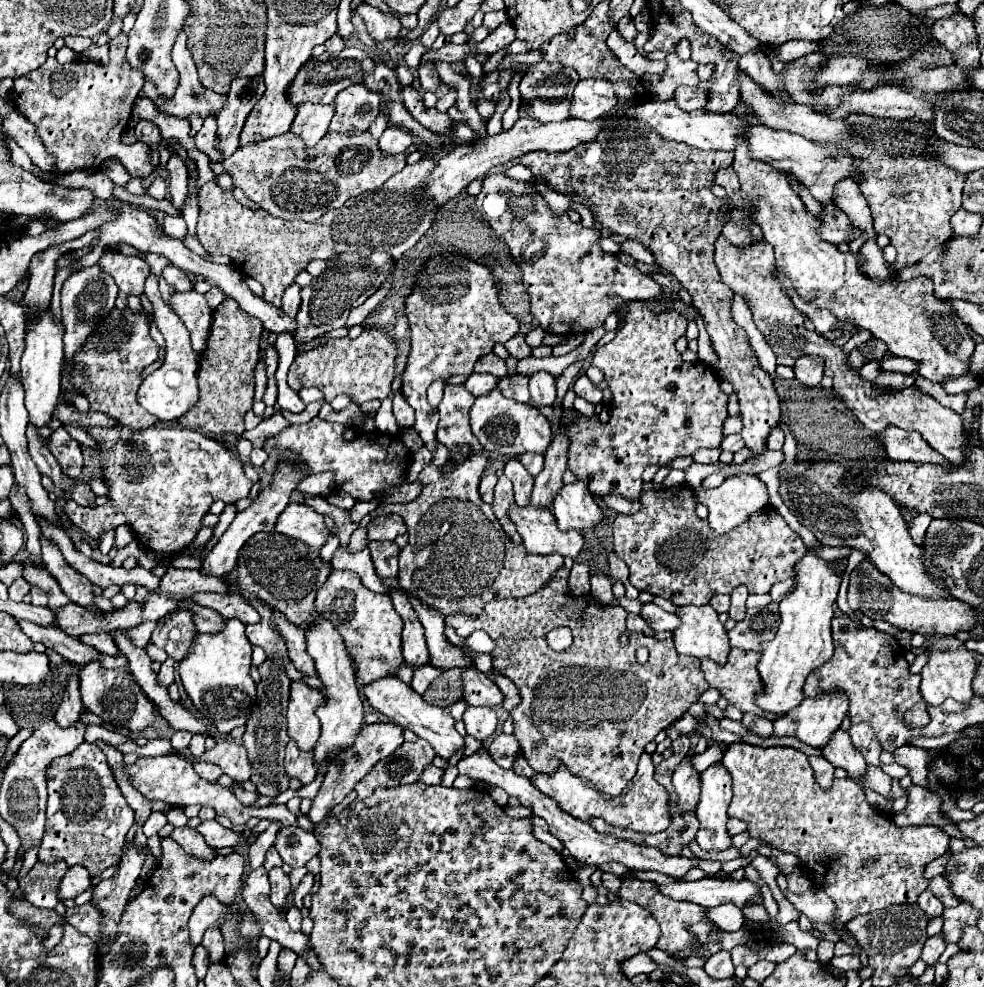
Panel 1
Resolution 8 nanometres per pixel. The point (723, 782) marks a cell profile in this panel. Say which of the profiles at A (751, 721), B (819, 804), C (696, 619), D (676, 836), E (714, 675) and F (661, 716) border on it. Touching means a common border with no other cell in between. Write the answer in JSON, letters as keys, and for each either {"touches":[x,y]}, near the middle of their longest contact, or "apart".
{"A":"apart","B":{"touches":[731,787]},"C":"apart","D":{"touches":[698,823]},"E":"apart","F":"apart"}

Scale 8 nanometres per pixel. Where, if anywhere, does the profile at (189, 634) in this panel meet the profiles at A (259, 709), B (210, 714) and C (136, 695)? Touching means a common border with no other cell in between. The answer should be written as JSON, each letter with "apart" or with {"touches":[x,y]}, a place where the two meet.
{"A":"apart","B":{"touches":[190,649]},"C":"apart"}

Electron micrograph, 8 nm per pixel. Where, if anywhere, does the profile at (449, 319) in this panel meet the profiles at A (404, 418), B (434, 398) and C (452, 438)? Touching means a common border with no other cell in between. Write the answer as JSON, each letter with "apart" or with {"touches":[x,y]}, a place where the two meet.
{"A":{"touches":[409,405]},"B":{"touches":[427,390]},"C":{"touches":[437,424]}}

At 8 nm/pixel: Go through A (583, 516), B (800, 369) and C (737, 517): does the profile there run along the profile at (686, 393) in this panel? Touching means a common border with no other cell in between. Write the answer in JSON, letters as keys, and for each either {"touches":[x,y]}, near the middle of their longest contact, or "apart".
{"A":{"touches":[588,487]},"B":"apart","C":"apart"}

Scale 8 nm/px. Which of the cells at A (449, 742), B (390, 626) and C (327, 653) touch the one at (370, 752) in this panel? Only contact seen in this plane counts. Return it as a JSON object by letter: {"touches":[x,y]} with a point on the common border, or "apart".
{"A":{"touches":[395,723]},"B":"apart","C":{"touches":[350,745]}}

